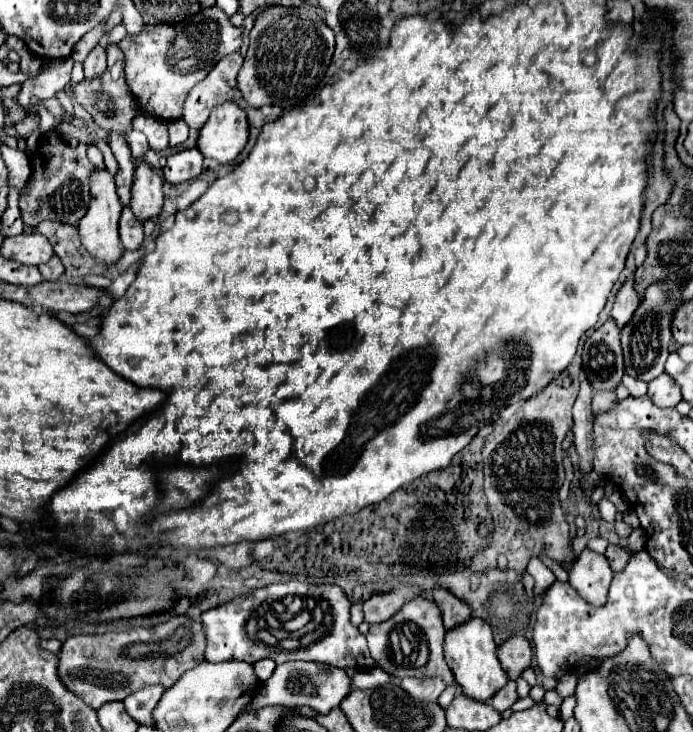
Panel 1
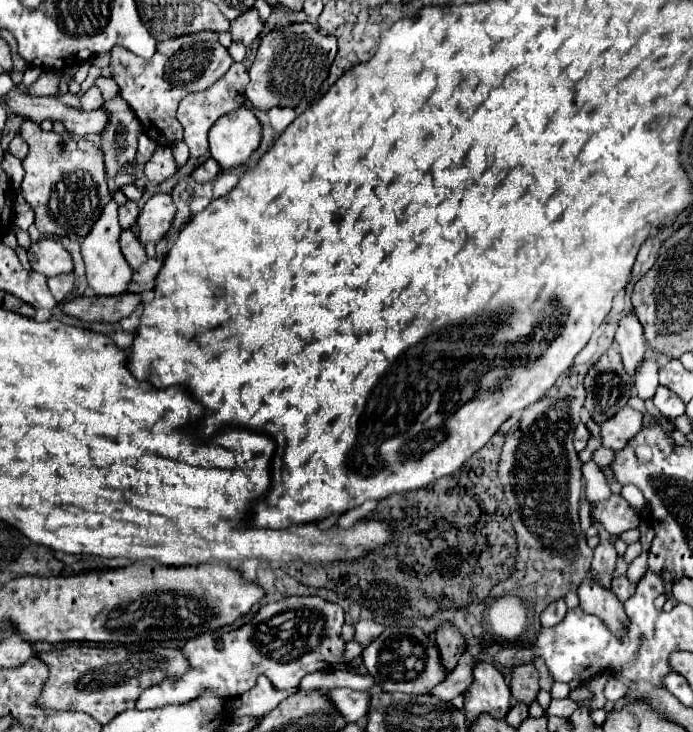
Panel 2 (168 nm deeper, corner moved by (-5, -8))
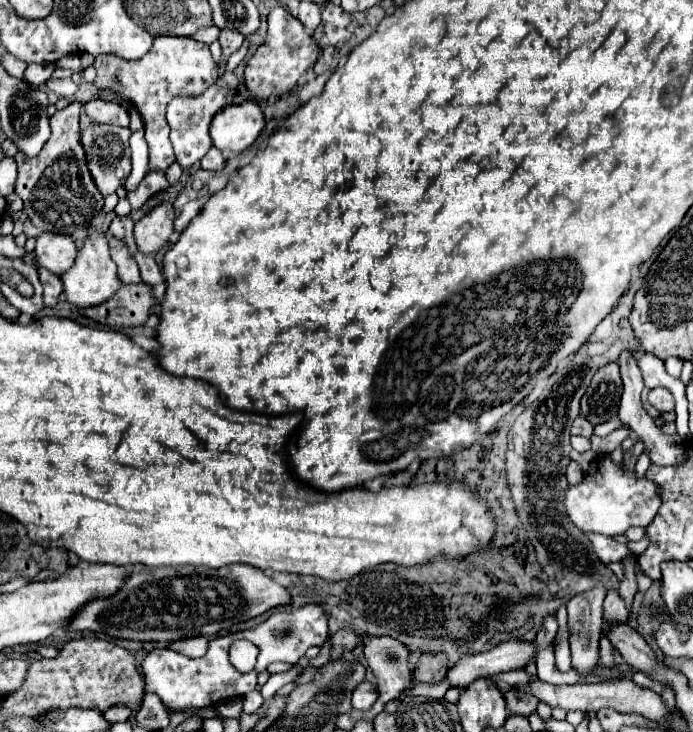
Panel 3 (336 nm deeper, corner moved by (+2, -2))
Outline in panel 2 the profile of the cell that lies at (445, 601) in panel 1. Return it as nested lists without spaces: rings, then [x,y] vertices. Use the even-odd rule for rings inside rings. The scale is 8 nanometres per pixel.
[[[443,624],[443,626],[437,630],[437,634],[435,634],[435,644],[437,644],[437,648],[439,648],[441,666],[443,666],[447,672],[451,672],[451,670],[457,666],[461,654],[465,652],[465,640],[463,640],[463,636],[457,632],[455,626]]]

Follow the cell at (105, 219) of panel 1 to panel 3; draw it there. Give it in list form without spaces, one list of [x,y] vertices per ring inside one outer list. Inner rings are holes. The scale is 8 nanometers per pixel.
[[[90,230],[90,234],[84,240],[84,246],[80,248],[80,252],[76,256],[74,266],[68,272],[64,272],[60,276],[60,280],[64,284],[66,300],[72,302],[74,306],[82,306],[82,308],[102,304],[104,300],[108,300],[122,286],[120,278],[118,278],[118,272],[116,272],[116,264],[112,262],[112,256],[110,256],[110,250],[108,250],[106,232]]]

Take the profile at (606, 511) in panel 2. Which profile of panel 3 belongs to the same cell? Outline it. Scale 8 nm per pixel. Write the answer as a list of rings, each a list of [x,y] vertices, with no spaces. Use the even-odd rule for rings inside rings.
[[[602,456],[598,470],[592,478],[584,478],[582,484],[570,486],[566,490],[566,510],[570,520],[582,532],[598,532],[604,536],[624,534],[630,526],[646,528],[656,510],[660,508],[660,498],[656,486],[646,480],[634,478],[634,472],[624,472],[620,466],[614,466],[608,456]]]

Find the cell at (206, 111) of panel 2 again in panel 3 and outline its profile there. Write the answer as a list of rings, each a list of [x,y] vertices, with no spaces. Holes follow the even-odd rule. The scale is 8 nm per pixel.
[[[224,72],[208,90],[204,90],[204,94],[200,94],[196,98],[174,98],[168,104],[166,120],[168,120],[170,130],[172,130],[170,140],[172,140],[172,146],[174,146],[176,162],[182,168],[188,168],[188,166],[196,164],[212,148],[212,140],[208,136],[210,120],[218,110],[222,110],[222,108],[226,108],[234,102],[238,86],[240,86],[240,80],[236,78],[236,74],[234,72]]]

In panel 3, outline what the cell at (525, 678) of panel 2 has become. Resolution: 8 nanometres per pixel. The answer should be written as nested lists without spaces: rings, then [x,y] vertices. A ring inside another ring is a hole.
[[[518,686],[510,688],[508,692],[504,692],[504,698],[506,698],[510,714],[524,714],[524,716],[528,716],[530,712],[536,710],[536,704],[538,704],[536,696],[524,694],[524,690],[520,690]]]

